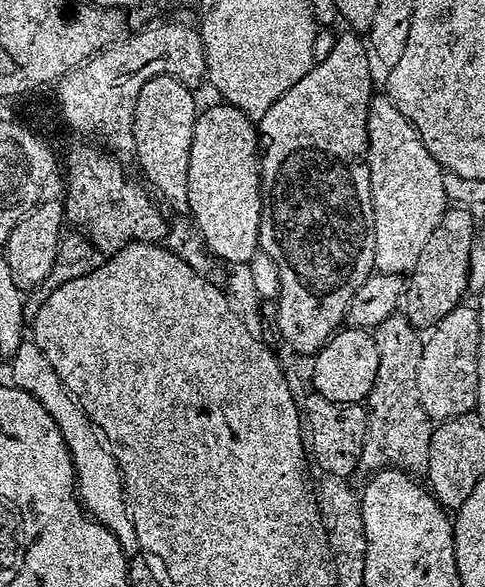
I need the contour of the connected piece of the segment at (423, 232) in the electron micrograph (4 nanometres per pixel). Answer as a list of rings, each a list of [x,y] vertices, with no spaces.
[[[386,94],[373,95],[366,118],[368,131],[368,165],[370,166],[370,190],[374,210],[374,269],[377,272],[404,276],[414,270],[414,262],[422,255],[424,243],[434,234],[434,226],[442,222],[442,214],[450,206],[448,192],[444,189],[446,173],[440,163],[422,146],[414,126],[390,102]]]

